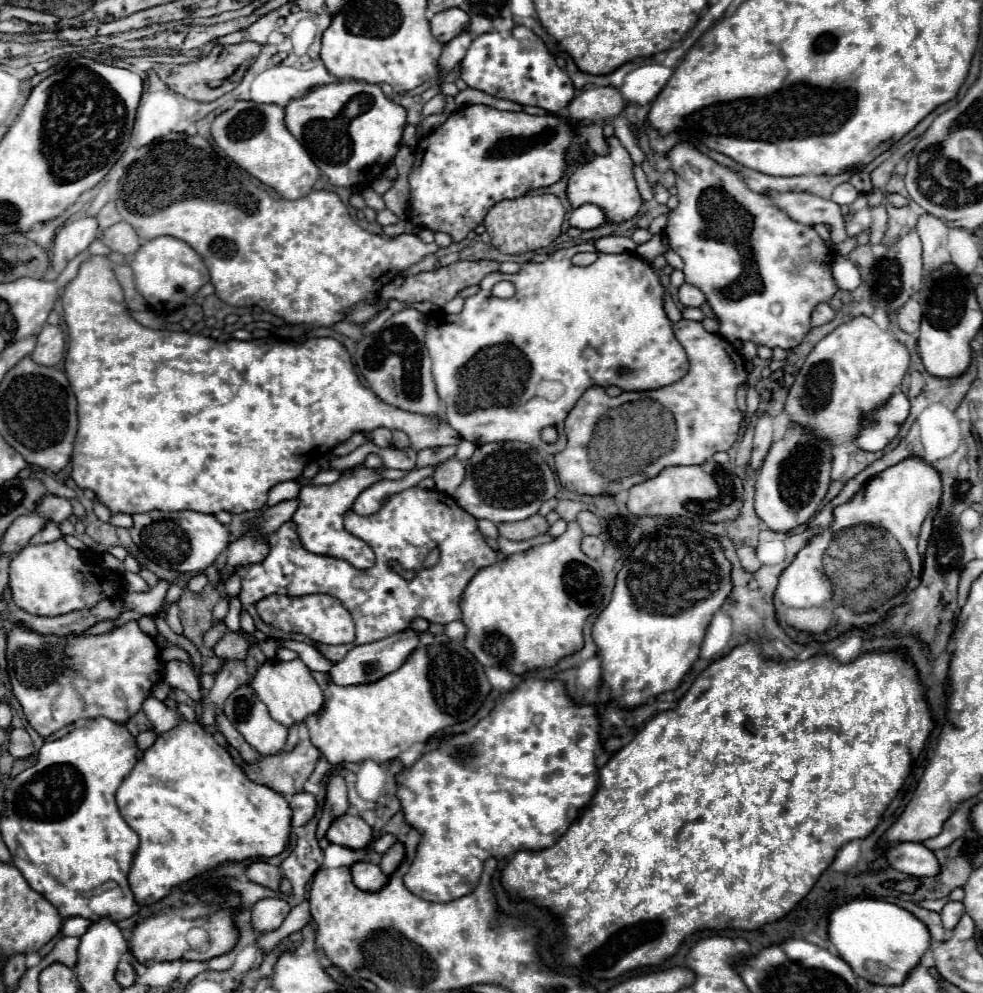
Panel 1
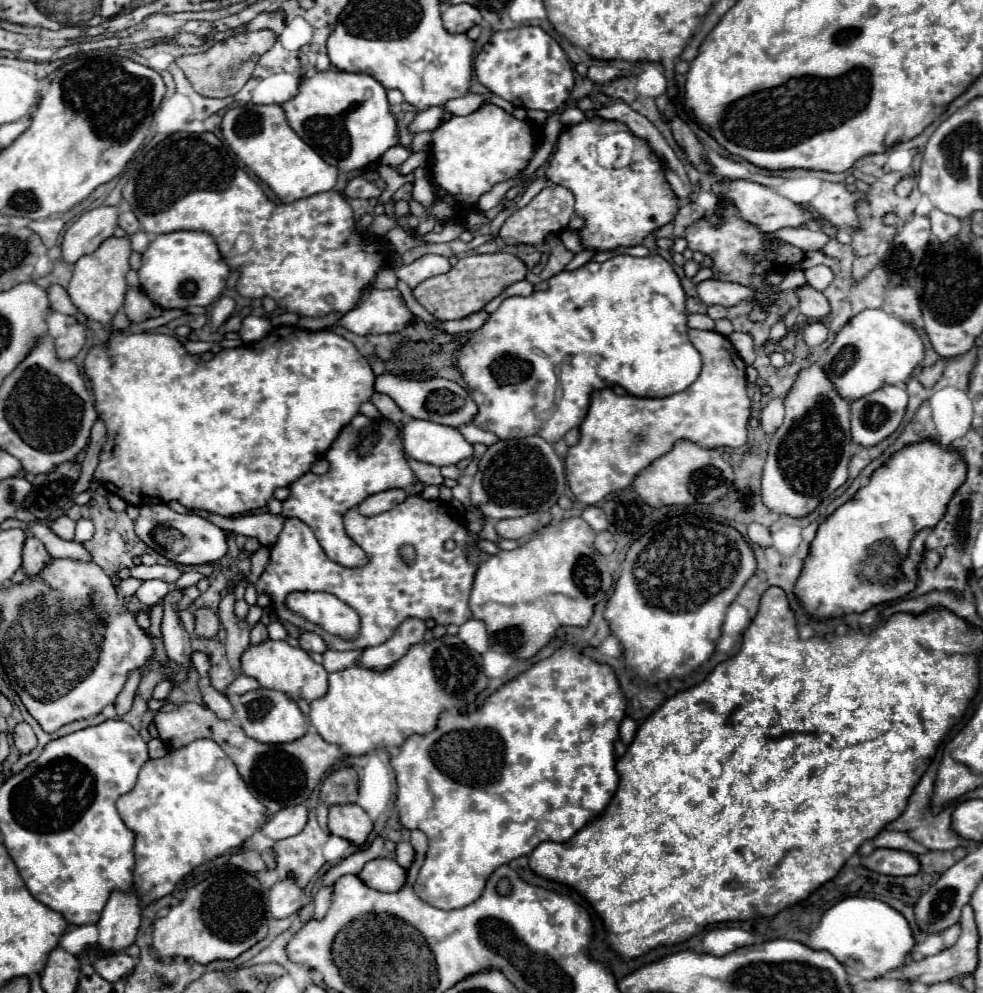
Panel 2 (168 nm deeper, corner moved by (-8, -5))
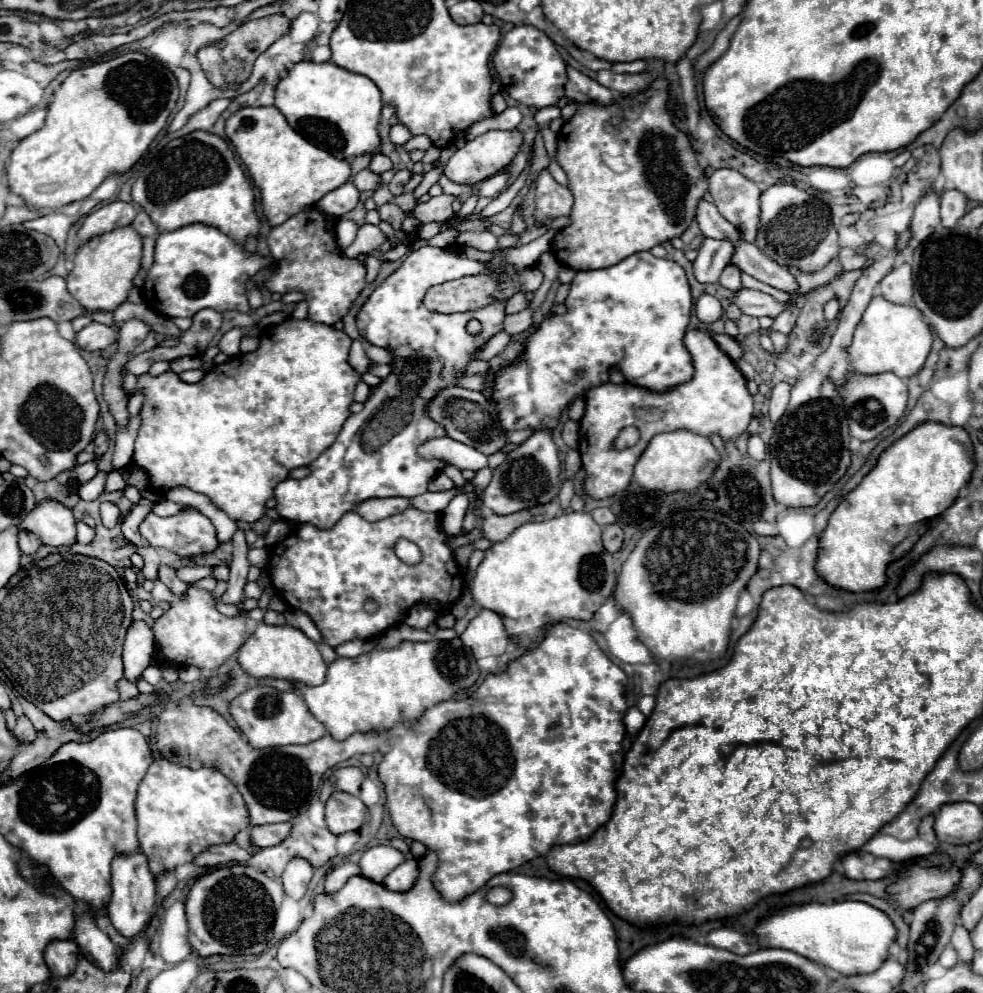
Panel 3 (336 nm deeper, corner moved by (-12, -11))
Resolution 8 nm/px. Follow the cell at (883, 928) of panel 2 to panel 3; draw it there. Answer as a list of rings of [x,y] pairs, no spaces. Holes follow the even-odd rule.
[[[845,900],[835,904],[811,902],[783,908],[759,922],[755,936],[761,948],[785,948],[833,968],[843,976],[857,976],[871,974],[889,960],[889,946],[897,940],[897,928],[883,910],[865,902]]]

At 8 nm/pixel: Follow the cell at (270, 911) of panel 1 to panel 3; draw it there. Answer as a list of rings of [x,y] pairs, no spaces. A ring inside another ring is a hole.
[[[301,858],[291,860],[285,872],[281,874],[281,884],[283,884],[285,894],[291,896],[293,900],[301,900],[307,892],[311,876],[313,876],[313,868],[307,860],[301,860]]]

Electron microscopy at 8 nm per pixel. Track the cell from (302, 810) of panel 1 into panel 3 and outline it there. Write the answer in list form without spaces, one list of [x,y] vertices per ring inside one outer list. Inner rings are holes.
[[[283,822],[283,824],[265,824],[265,826],[253,826],[251,828],[251,842],[255,846],[267,848],[267,846],[277,846],[287,838],[287,832],[291,832],[293,822]]]

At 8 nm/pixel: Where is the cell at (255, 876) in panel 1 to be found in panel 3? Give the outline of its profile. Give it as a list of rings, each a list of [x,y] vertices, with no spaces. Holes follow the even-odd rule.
[[[221,844],[221,846],[211,846],[203,854],[195,858],[197,866],[207,866],[207,868],[217,868],[217,866],[229,866],[233,862],[247,862],[251,854],[237,844]]]

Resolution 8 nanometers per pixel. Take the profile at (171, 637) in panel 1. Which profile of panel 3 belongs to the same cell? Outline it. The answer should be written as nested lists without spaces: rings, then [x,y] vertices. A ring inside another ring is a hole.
[[[194,666],[183,667],[179,670],[179,679],[185,683],[194,682],[201,678],[201,670]]]

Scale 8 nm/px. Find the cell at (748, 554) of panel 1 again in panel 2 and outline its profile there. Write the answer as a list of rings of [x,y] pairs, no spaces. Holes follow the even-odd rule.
[[[749,524],[749,540],[755,546],[771,546],[771,530],[763,524]]]

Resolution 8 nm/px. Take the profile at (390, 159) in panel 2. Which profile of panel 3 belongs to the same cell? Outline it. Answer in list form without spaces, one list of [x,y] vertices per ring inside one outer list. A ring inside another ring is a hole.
[[[375,154],[375,156],[371,158],[369,170],[377,172],[377,174],[383,174],[383,172],[387,172],[387,170],[391,170],[391,168],[393,168],[393,162],[391,162],[391,158],[387,158],[385,154]]]

